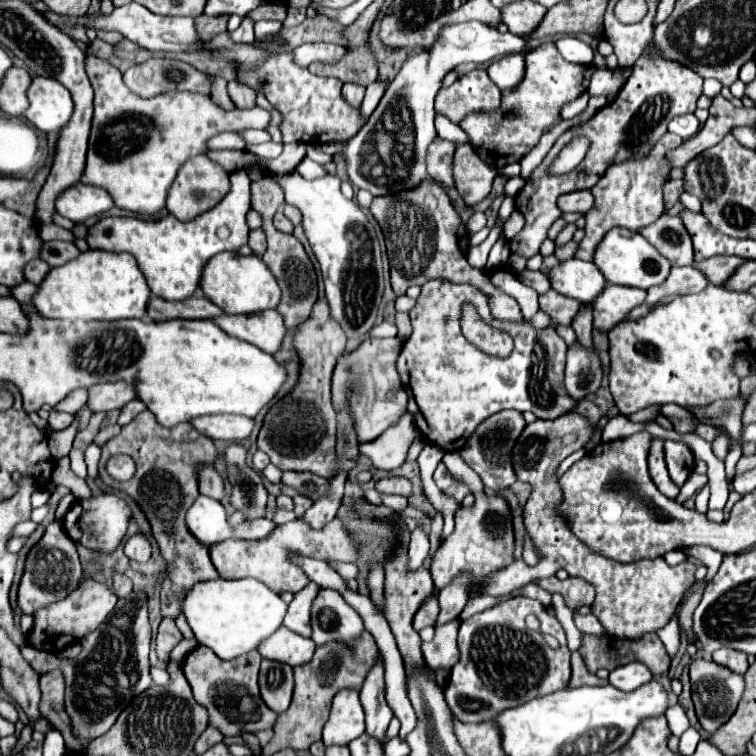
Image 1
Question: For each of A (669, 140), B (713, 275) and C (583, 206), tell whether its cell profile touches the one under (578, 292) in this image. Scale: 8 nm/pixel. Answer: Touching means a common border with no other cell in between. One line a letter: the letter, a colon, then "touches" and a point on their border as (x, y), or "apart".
A: touches (582, 259)
B: apart
C: apart

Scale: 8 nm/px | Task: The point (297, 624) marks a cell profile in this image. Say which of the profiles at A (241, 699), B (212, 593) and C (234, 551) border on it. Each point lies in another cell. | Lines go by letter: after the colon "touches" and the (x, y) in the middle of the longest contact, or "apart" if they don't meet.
A: apart
B: touches (284, 614)
C: touches (303, 587)

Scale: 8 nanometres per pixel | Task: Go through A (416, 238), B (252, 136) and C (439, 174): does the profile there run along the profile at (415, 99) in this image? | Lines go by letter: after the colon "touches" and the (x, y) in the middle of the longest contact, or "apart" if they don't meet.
A: touches (402, 190)
B: apart
C: touches (425, 157)

